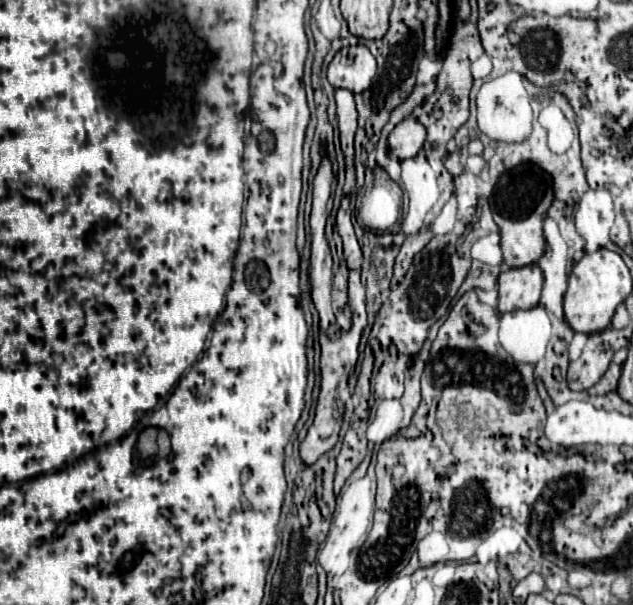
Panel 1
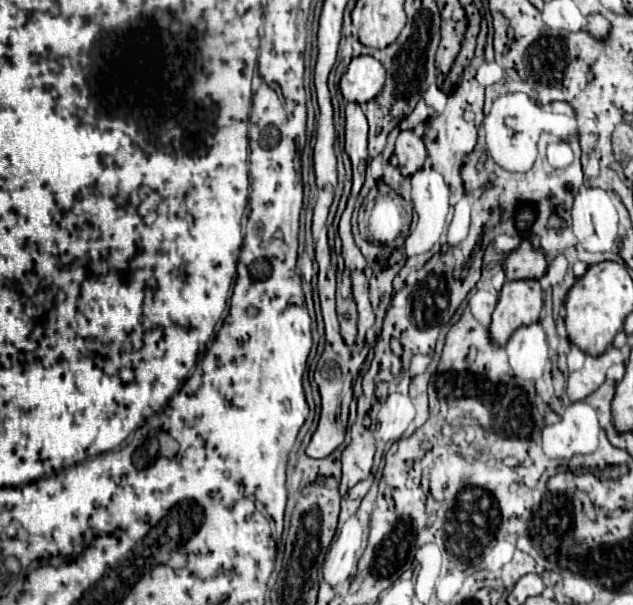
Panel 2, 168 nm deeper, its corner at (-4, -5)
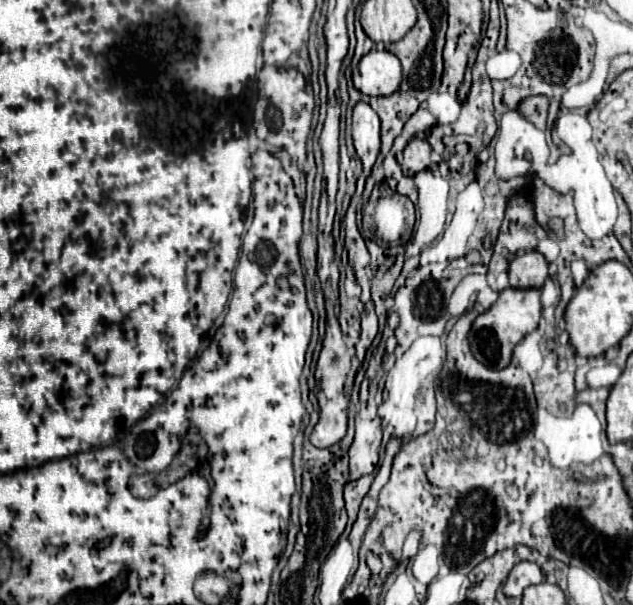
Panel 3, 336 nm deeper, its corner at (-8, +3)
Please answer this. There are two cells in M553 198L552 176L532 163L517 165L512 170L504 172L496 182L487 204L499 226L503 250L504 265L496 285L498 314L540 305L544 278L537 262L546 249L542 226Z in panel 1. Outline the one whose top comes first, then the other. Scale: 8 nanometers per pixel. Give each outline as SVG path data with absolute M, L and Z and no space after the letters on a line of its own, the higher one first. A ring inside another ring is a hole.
M532 163L517 165L496 182L487 204L501 232L503 268L521 268L541 259L546 249L542 226L553 198L552 176Z
M537 263L521 268L503 268L498 278L498 314L540 305L544 278Z

